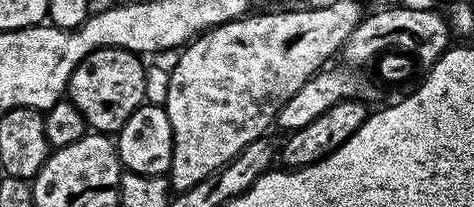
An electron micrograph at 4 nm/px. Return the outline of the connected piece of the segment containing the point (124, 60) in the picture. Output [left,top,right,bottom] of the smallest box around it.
[68,49,147,135]

